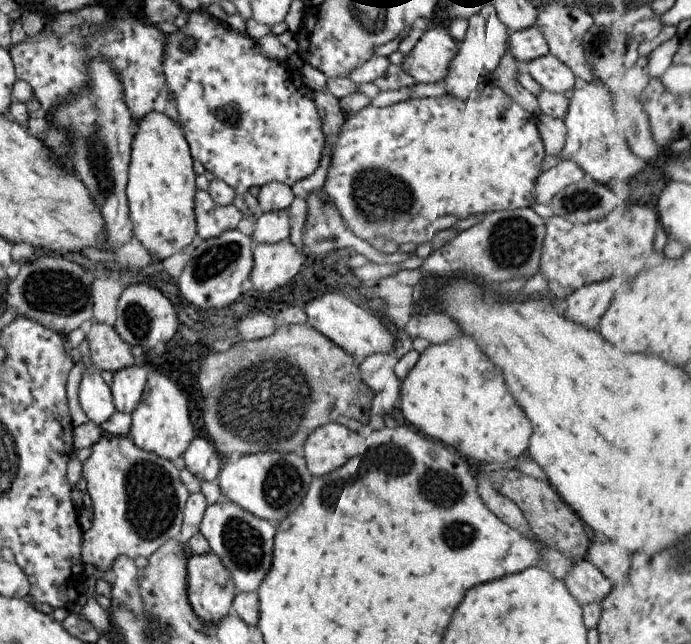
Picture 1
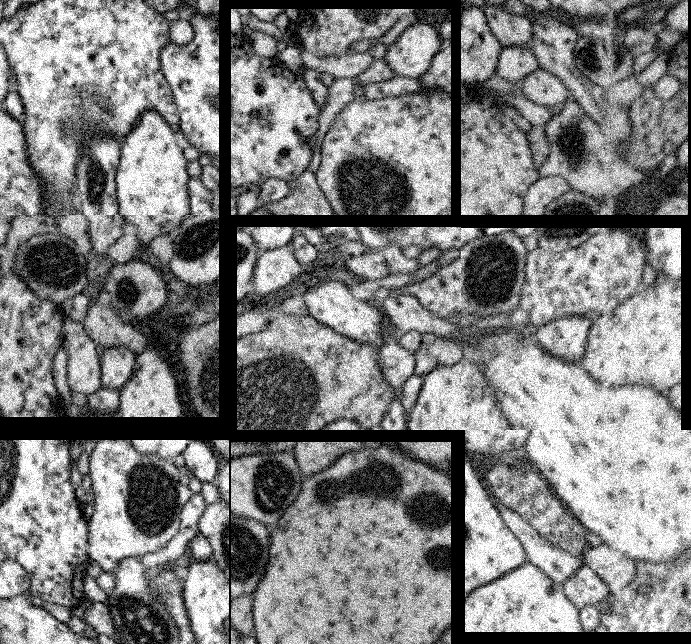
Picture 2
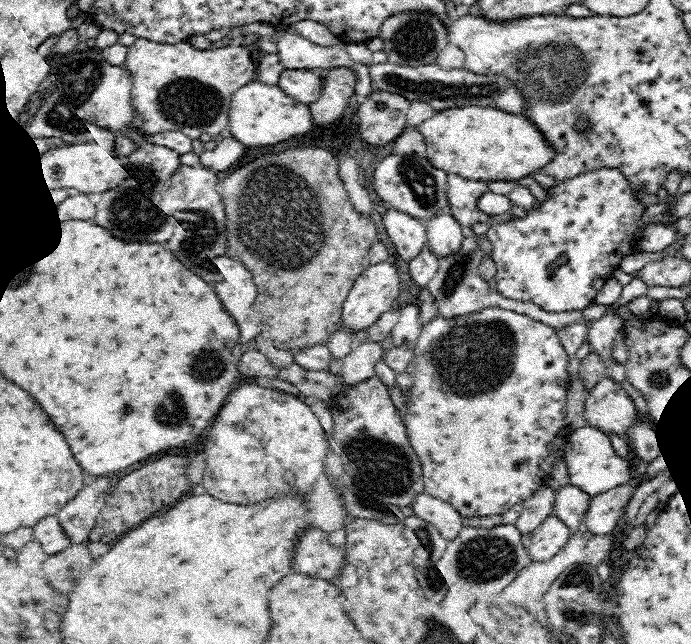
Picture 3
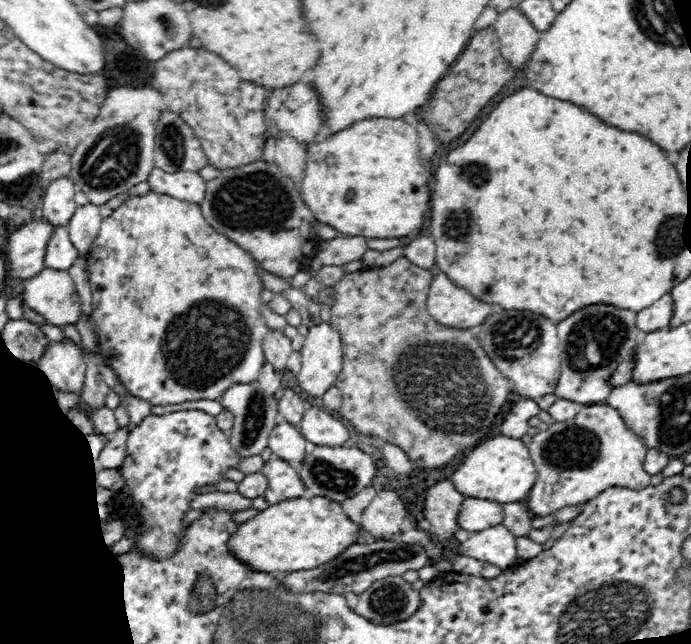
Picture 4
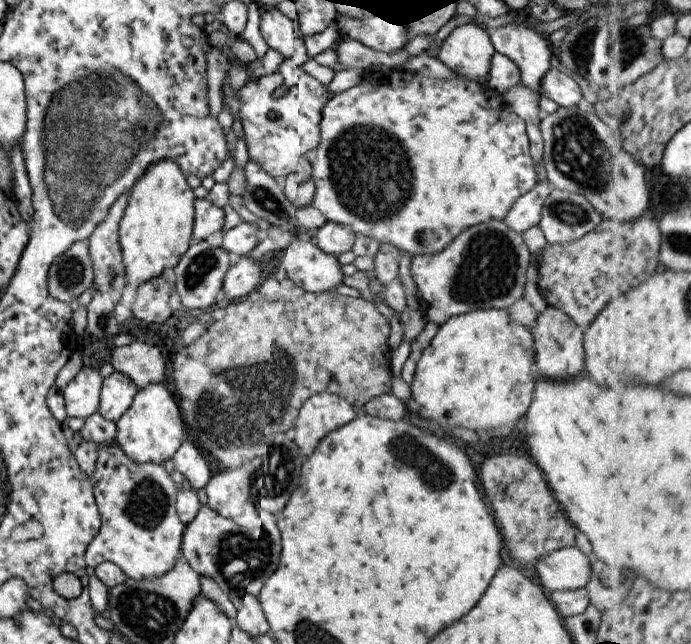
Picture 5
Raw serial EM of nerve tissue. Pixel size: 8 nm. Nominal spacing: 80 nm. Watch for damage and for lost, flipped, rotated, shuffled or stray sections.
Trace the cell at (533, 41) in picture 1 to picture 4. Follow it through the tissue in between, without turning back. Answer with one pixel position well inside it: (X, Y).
(61, 254)

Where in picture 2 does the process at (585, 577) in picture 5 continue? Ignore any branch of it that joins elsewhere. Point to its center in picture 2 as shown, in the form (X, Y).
(558, 567)

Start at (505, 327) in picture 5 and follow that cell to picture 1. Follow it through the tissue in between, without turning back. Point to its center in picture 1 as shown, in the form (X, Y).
(453, 395)

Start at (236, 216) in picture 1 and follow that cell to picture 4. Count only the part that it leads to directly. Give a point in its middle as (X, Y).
(284, 483)

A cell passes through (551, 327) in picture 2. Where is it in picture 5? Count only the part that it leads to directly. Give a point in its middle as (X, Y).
(558, 347)

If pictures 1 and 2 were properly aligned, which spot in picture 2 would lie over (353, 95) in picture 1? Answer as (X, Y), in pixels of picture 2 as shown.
(346, 90)

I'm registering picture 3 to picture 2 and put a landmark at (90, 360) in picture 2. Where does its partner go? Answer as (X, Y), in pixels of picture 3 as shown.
(312, 64)

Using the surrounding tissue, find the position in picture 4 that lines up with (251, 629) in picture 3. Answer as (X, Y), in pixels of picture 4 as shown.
(311, 10)

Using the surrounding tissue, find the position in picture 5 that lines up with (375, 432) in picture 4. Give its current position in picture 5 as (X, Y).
(231, 322)

